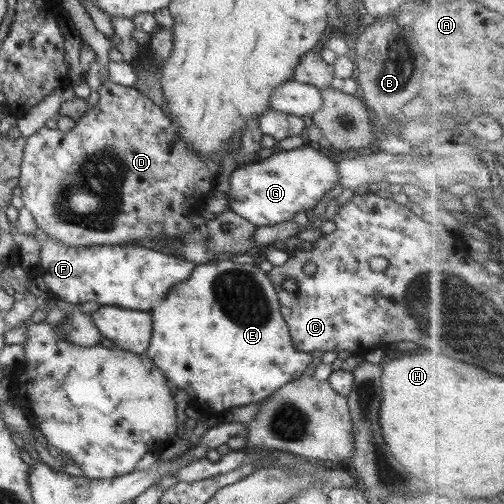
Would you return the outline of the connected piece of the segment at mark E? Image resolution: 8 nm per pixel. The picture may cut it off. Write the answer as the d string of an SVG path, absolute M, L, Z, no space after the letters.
M219 260L194 265L189 278L173 284L158 304L149 310L151 338L144 353L165 379L175 384L181 396L212 420L237 406L260 402L275 389L298 380L311 362L311 353L293 348L287 325L279 312L275 289L266 272L256 264Z

